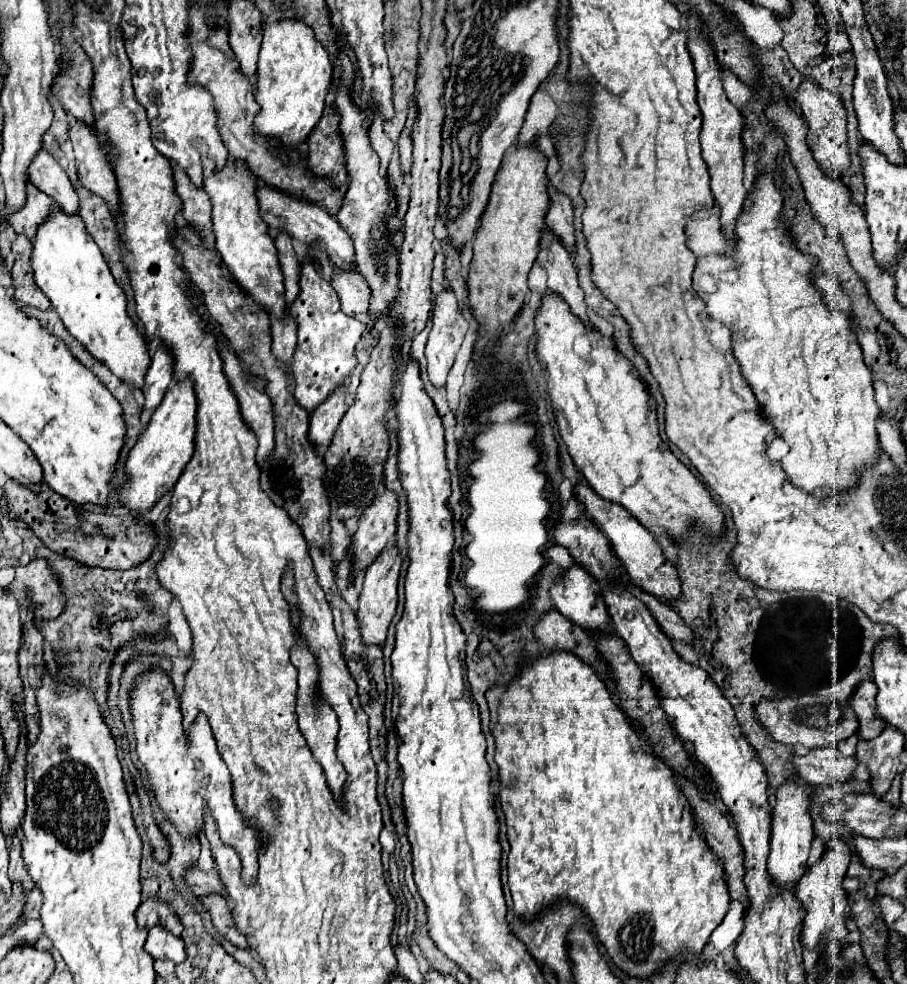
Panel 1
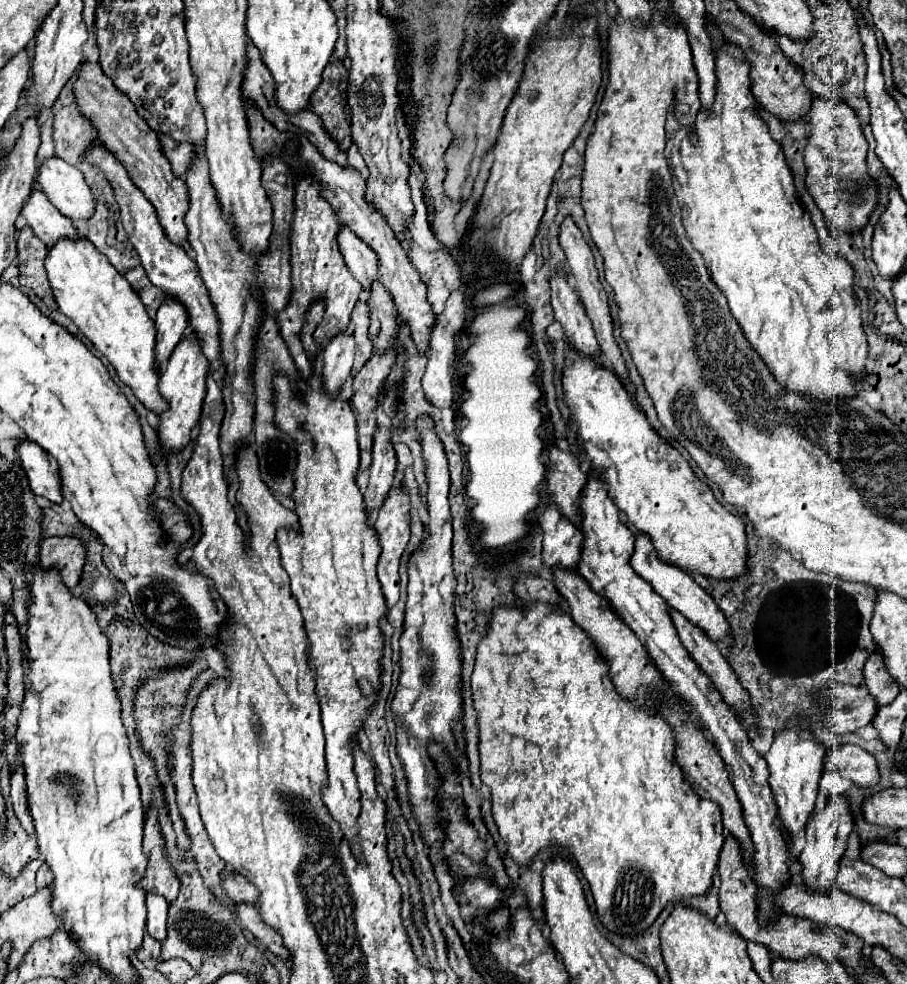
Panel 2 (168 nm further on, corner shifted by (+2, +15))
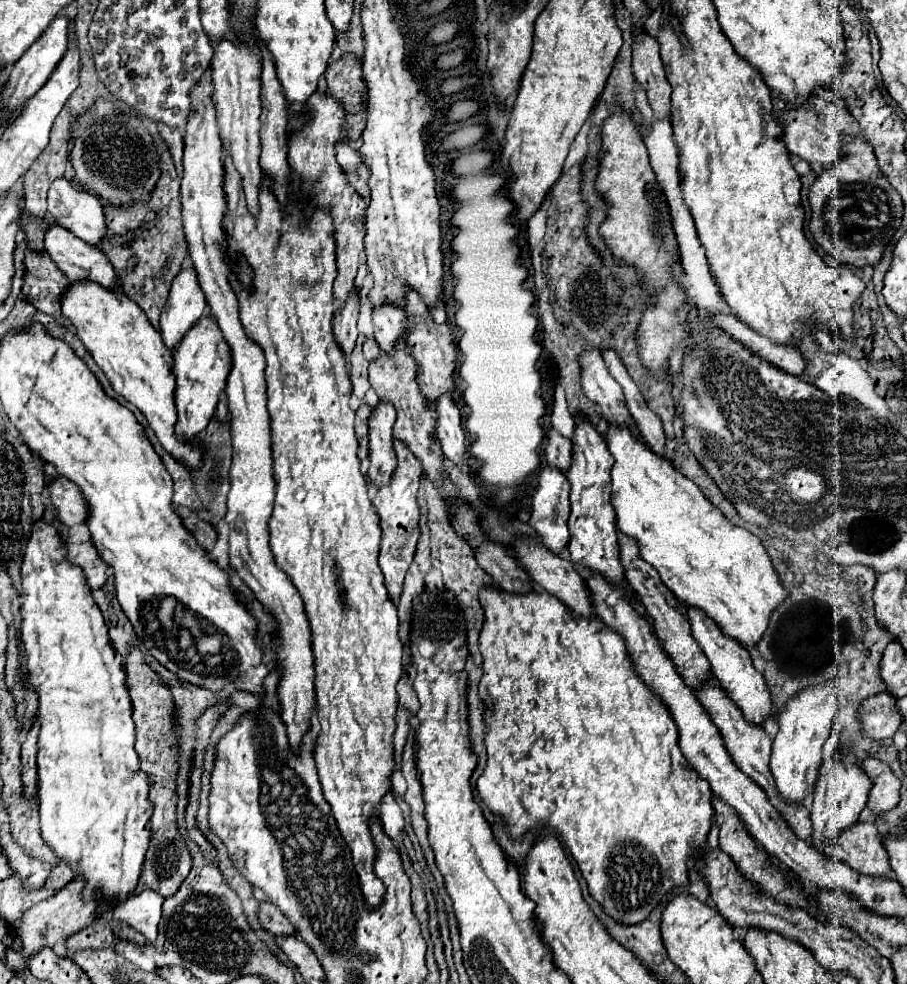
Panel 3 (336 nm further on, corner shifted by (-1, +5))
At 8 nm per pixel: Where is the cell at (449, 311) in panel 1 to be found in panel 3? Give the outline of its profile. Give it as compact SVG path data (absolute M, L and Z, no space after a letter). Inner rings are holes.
M441 395L435 403L437 411L437 437L441 441L443 453L449 461L461 467L463 473L469 473L469 455L465 427L461 421L459 409L449 401L449 395Z

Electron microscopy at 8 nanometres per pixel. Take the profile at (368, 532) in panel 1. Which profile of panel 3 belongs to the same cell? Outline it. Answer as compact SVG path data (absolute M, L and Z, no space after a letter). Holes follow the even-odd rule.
M379 401L371 407L369 415L369 459L371 467L367 477L373 485L383 487L391 481L391 473L395 471L397 459L393 451L393 425L395 425L395 407L391 403Z

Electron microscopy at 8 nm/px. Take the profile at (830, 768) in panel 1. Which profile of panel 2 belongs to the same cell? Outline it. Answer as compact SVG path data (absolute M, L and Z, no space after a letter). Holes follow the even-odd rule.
M840 745L826 753L826 769L838 771L844 779L870 787L878 783L876 759L858 745Z

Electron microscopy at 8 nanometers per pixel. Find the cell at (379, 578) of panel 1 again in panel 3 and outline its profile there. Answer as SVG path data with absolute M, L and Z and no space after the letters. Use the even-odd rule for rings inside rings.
M395 439L395 453L397 453L397 469L393 471L393 479L387 487L379 487L371 493L371 501L377 509L381 519L381 553L379 553L379 567L385 575L385 587L391 597L399 597L403 589L405 573L413 561L415 545L419 539L419 505L417 505L417 489L423 477L423 467L419 459L407 449L403 441Z

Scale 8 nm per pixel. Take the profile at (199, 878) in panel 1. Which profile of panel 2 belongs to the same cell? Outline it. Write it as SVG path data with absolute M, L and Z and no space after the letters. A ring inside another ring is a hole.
M224 869L220 873L220 881L222 881L222 889L228 895L228 899L232 899L234 903L244 901L244 903L254 903L258 897L258 889L248 883L244 877L240 877L238 873L232 873L230 869Z

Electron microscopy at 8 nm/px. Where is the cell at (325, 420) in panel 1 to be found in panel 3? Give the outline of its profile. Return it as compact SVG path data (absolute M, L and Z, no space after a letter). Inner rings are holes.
M357 289L347 297L347 303L343 307L339 307L333 315L333 331L335 331L335 339L341 345L345 357L351 355L353 347L355 347L355 339L357 339L357 317L359 317L359 295Z

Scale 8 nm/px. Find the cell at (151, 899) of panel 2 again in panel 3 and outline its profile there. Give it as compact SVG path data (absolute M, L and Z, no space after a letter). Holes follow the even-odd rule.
M143 891L141 895L133 895L125 899L119 907L113 909L113 921L121 921L137 929L147 937L149 943L157 939L157 925L161 919L163 897L155 891Z

